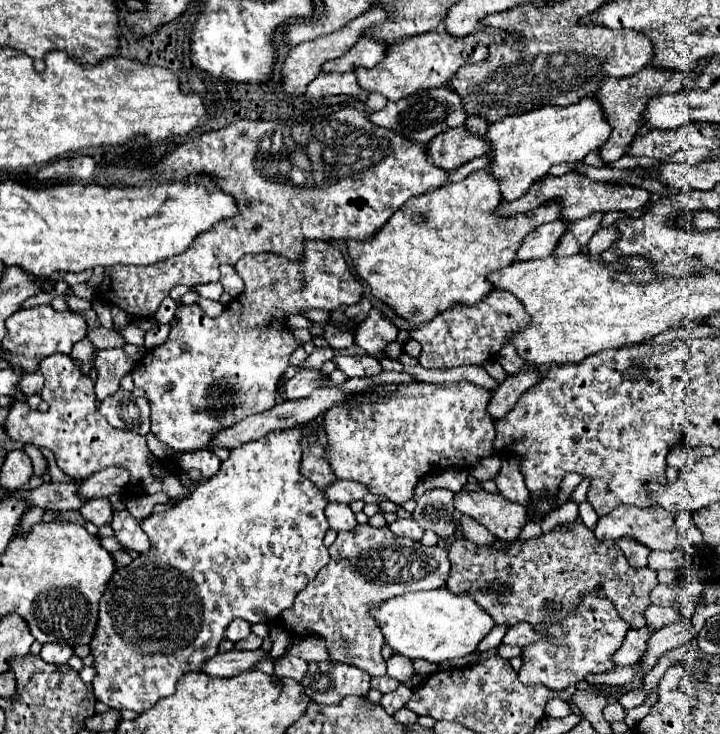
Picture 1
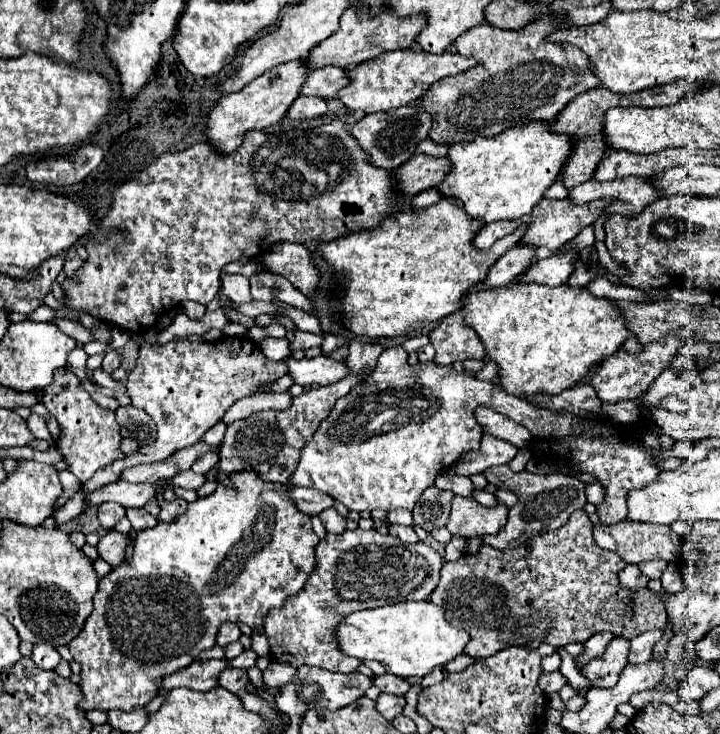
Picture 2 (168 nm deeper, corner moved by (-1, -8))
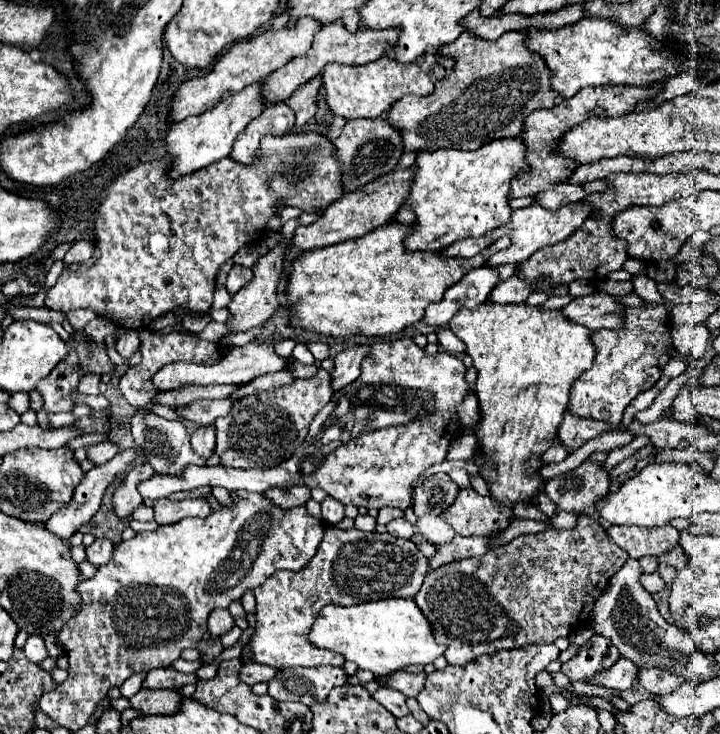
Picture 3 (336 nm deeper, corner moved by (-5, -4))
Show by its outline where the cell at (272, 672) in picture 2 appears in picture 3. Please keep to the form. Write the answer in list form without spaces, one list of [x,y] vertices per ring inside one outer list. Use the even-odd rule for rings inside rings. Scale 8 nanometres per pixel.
[[[250,662],[250,664],[244,664],[244,666],[242,666],[240,678],[242,678],[248,686],[252,686],[252,684],[258,684],[258,682],[270,682],[276,672],[278,672],[278,670],[274,670],[272,666],[258,666],[258,664]]]

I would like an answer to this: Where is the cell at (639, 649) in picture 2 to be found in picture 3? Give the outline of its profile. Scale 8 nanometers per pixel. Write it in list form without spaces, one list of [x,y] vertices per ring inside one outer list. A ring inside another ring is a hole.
[[[620,658],[614,666],[604,670],[602,674],[598,672],[590,682],[606,688],[616,688],[616,690],[630,690],[634,678],[638,674],[638,666],[630,662],[628,658]]]

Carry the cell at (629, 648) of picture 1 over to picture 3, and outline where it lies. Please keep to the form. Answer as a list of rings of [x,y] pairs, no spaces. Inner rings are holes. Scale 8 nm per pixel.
[[[596,634],[590,644],[582,646],[574,658],[562,664],[562,672],[570,680],[590,680],[594,674],[610,668],[618,658],[618,648],[608,638]]]

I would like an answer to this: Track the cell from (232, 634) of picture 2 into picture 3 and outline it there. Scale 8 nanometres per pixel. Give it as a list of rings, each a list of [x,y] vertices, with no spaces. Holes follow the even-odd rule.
[[[214,610],[208,618],[208,632],[214,638],[220,638],[228,634],[234,628],[234,618],[230,616],[228,610]]]

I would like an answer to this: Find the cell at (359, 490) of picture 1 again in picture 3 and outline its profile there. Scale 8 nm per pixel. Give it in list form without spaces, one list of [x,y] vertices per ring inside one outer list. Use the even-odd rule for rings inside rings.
[[[292,486],[288,490],[268,490],[266,498],[270,498],[280,508],[294,508],[294,506],[306,506],[310,500],[310,488],[306,486]]]

